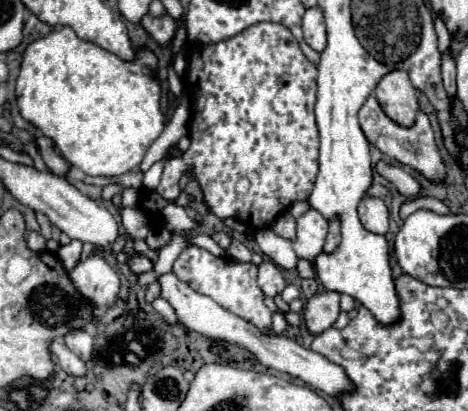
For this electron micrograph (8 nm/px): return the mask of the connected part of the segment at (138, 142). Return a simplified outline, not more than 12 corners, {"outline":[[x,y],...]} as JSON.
{"outline":[[52,29],[22,55],[20,115],[86,175],[162,133],[150,51]]}

